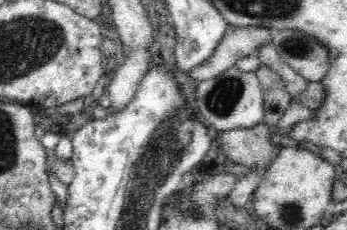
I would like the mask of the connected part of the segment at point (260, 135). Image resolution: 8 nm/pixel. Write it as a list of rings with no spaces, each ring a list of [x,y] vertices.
[[[260,121],[253,127],[236,127],[213,134],[215,143],[224,148],[226,162],[244,165],[250,170],[262,168],[266,172],[278,150],[252,150],[252,146],[264,148],[264,142],[273,139],[272,130],[273,128]]]

